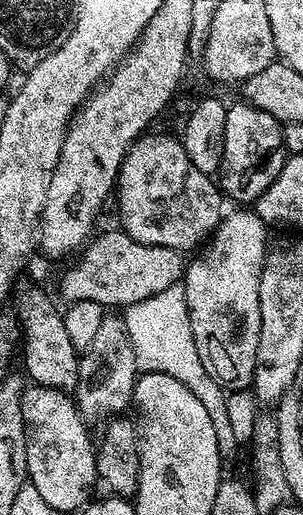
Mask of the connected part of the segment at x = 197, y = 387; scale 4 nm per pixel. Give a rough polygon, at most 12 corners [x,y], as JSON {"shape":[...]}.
{"shape":[[183,284],[127,306],[137,370],[170,375],[237,463],[227,392],[198,355]]}

